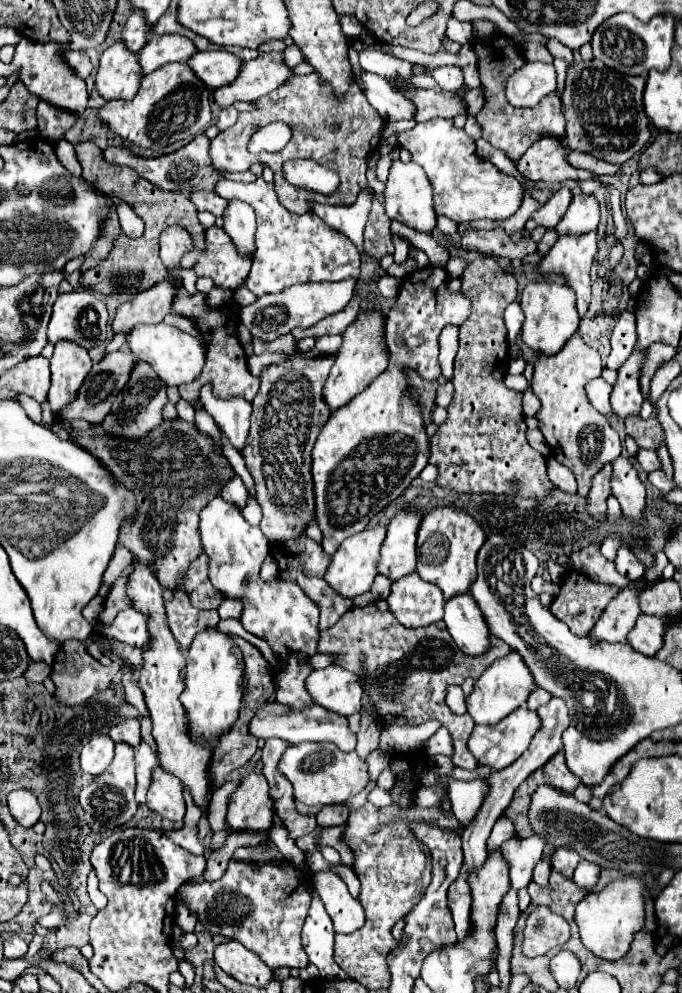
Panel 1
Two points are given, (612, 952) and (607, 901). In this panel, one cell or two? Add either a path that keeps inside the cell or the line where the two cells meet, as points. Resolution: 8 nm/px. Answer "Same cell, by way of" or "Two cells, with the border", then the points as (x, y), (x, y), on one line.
Same cell, by way of (604, 927)

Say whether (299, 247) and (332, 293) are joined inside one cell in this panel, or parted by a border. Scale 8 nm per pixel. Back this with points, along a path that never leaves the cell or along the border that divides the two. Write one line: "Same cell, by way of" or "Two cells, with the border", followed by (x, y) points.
Two cells, with the border (258, 297), (283, 292), (286, 288), (296, 284), (334, 283), (347, 279), (357, 280)

